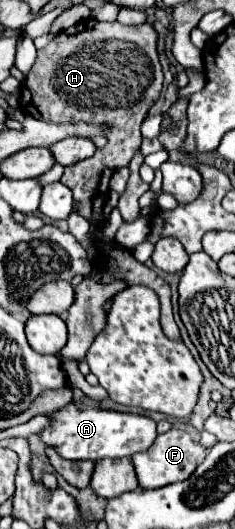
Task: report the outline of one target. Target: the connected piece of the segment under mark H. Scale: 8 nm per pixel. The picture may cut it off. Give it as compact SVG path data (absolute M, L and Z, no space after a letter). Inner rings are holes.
M94 17L84 19L54 37L54 41L38 51L36 63L32 65L28 79L22 87L20 109L30 113L36 119L52 121L52 123L74 123L74 121L92 121L112 125L106 133L106 147L98 149L90 159L78 161L74 171L62 175L62 183L68 185L74 193L74 201L78 203L78 211L90 221L92 243L98 249L96 267L104 271L102 283L110 283L114 279L124 279L128 285L144 285L156 291L160 297L162 309L162 329L170 339L180 341L180 331L172 315L172 293L170 285L158 277L152 269L138 263L128 249L116 247L112 241L100 241L100 231L104 227L102 207L108 193L108 181L112 173L120 167L126 167L134 157L134 151L140 149L142 135L140 125L148 115L148 109L160 97L164 85L164 73L158 61L158 33L150 23L124 27L120 23L100 23ZM114 261L118 273L110 273L108 263Z

